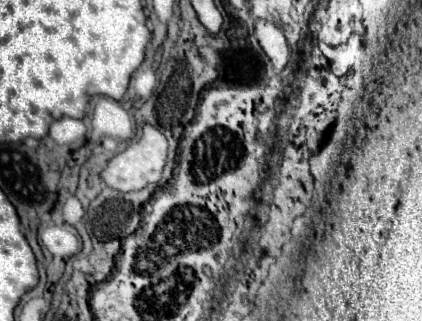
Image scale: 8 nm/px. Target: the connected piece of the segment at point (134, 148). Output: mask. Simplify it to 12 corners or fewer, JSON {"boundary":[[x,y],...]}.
{"boundary":[[144,124],[140,140],[110,158],[102,180],[120,192],[158,182],[168,142]]}

